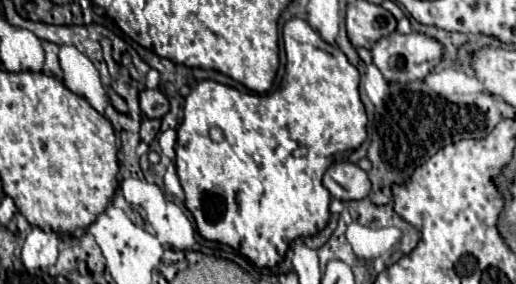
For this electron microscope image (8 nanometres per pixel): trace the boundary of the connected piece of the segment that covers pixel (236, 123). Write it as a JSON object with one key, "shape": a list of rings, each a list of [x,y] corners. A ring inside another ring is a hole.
{"shape":[[[292,17],[284,29],[284,49],[286,54],[285,67],[285,87],[282,87],[272,94],[256,94],[256,93],[240,93],[234,87],[226,87],[222,83],[216,81],[200,81],[190,95],[186,97],[184,103],[184,119],[178,127],[178,139],[176,139],[176,171],[182,183],[182,189],[186,193],[186,209],[194,215],[196,221],[196,229],[198,233],[208,239],[208,241],[218,241],[222,245],[230,245],[234,249],[238,249],[240,254],[251,261],[256,267],[274,267],[278,261],[284,259],[288,245],[298,239],[298,237],[308,237],[314,235],[318,231],[322,231],[330,219],[330,202],[331,195],[329,191],[322,185],[322,175],[328,169],[330,161],[334,159],[334,155],[338,151],[354,151],[356,147],[360,147],[360,143],[366,139],[366,111],[364,105],[358,97],[358,71],[354,65],[348,63],[346,55],[334,47],[328,45],[304,19]],[[212,127],[220,127],[222,131],[228,131],[228,137],[224,137],[224,141],[216,143],[210,139],[210,129]]]}

